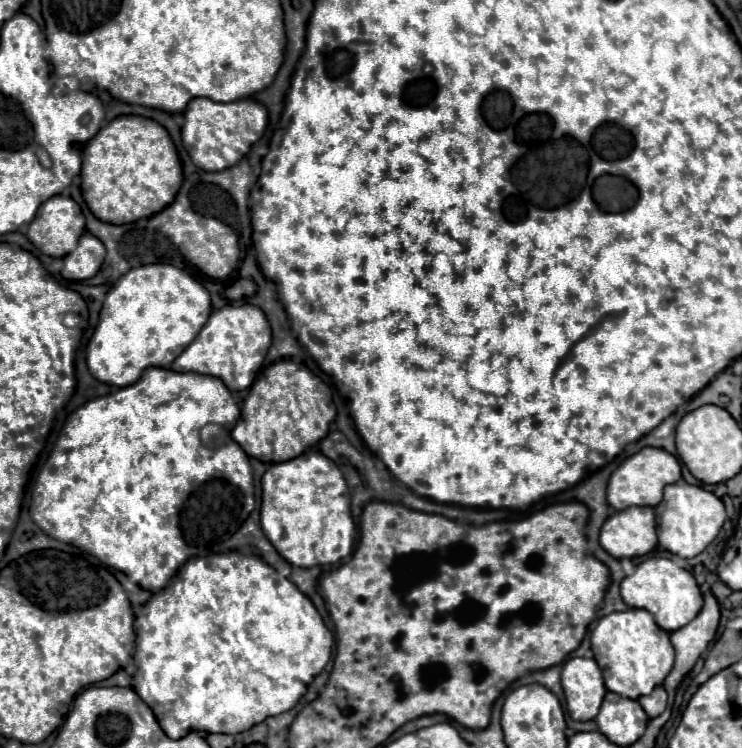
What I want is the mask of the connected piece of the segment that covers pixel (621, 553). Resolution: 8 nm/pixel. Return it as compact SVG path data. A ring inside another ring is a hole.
M628 507L606 519L600 545L616 559L642 557L656 547L656 515L652 507Z

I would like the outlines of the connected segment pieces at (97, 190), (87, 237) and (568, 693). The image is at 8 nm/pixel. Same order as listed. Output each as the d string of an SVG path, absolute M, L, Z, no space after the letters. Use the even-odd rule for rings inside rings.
M122 115L112 119L88 141L82 157L82 197L88 209L106 223L124 225L156 215L174 201L182 185L182 167L168 131L146 117Z
M84 233L78 241L78 247L64 257L62 277L68 281L84 281L98 273L104 261L106 249L102 241L90 233Z
M572 657L564 663L562 689L566 709L574 721L594 719L606 693L600 667L594 659L584 657Z

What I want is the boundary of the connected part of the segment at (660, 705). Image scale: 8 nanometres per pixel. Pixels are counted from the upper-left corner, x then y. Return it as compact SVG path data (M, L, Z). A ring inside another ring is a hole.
M658 685L650 695L640 697L638 701L640 701L642 709L648 713L648 717L654 719L654 717L658 717L666 709L666 691L664 691L664 687Z

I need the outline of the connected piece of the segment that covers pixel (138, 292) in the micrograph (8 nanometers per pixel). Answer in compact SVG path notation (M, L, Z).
M172 265L130 269L108 291L98 327L86 347L90 373L108 385L128 387L148 367L168 367L200 333L212 313L208 291L188 273Z

